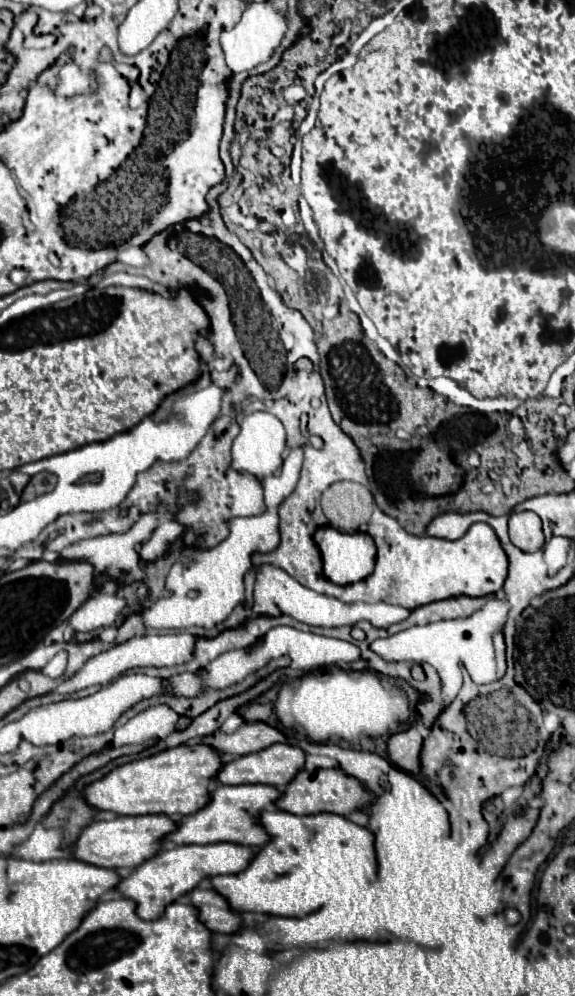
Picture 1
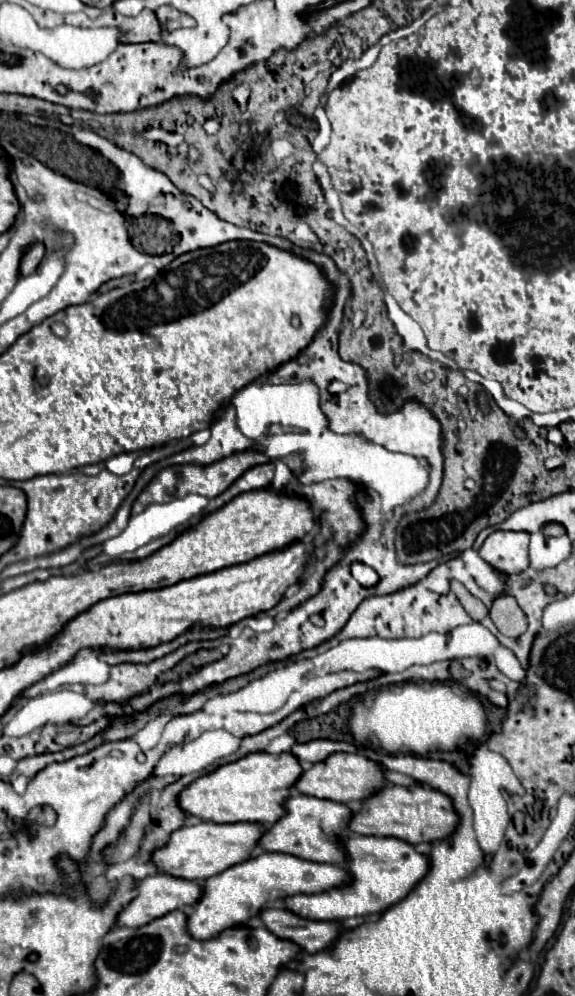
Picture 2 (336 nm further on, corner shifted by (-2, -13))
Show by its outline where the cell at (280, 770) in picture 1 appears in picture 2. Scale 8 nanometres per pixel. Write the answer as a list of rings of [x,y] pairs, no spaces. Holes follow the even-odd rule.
[[[336,753],[324,761],[314,763],[308,771],[304,771],[300,779],[294,783],[294,789],[298,789],[302,795],[330,799],[336,803],[348,803],[348,801],[362,801],[370,797],[374,791],[380,789],[382,783],[384,777],[382,777],[382,767],[378,763],[354,753]]]

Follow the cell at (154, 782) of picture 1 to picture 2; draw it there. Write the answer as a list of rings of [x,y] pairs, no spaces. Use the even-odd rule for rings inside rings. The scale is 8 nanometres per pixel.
[[[250,753],[238,761],[220,765],[208,775],[198,777],[180,791],[180,807],[190,817],[214,823],[260,823],[270,827],[284,815],[284,799],[288,789],[296,783],[302,769],[290,753]]]

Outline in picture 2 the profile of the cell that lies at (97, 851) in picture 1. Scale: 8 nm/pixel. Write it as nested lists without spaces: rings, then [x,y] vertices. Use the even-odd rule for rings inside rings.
[[[198,823],[190,827],[180,827],[180,831],[174,831],[164,847],[160,851],[152,853],[152,863],[160,873],[188,879],[188,881],[204,881],[244,859],[250,857],[250,853],[256,849],[256,839],[264,833],[264,827],[256,823]]]

